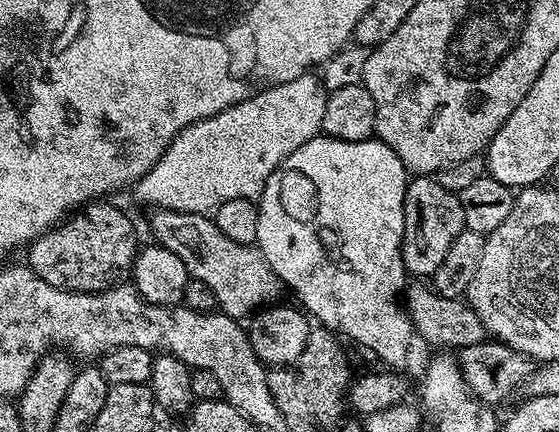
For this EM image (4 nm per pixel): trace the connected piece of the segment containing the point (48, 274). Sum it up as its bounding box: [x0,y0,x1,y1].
[26,200,137,293]

